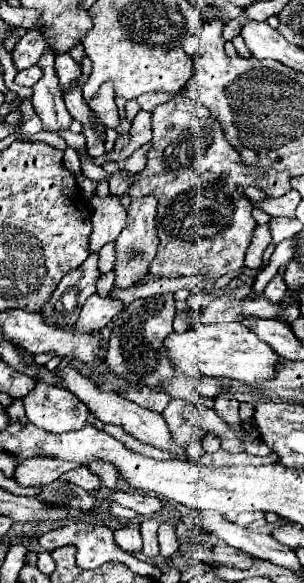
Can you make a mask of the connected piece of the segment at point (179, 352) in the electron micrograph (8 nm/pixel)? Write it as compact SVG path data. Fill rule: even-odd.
M209 323L183 333L171 333L165 339L175 369L187 377L227 377L243 383L267 383L277 377L277 367L285 361L269 349L259 337L241 323Z

